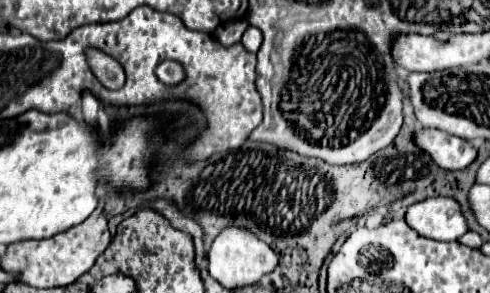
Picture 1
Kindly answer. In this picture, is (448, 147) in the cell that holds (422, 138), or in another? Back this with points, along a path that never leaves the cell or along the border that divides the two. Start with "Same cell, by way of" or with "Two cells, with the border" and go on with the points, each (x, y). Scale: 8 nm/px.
Same cell, by way of (435, 147)

